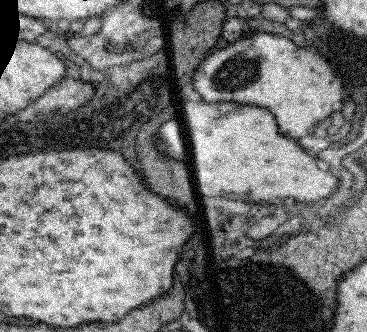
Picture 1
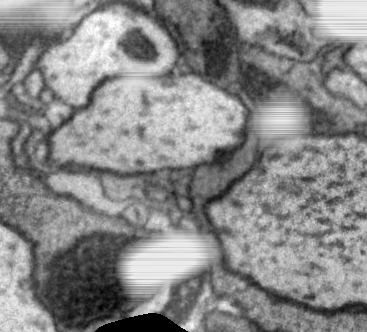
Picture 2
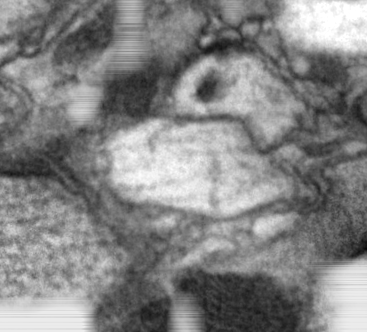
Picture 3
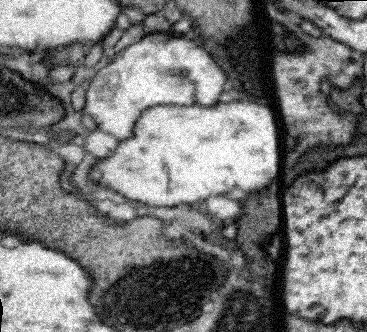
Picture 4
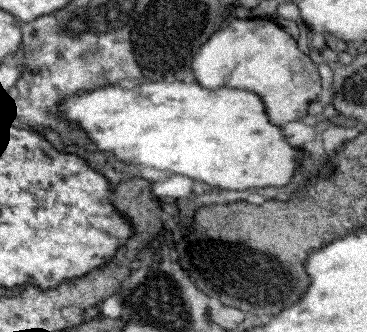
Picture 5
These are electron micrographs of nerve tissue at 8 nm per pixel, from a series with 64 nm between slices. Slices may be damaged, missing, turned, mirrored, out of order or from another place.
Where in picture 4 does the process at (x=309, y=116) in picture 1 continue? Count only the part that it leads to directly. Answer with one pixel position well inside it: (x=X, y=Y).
(x=160, y=69)

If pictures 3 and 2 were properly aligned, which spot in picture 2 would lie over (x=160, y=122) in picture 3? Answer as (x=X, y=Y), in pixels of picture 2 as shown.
(x=193, y=82)

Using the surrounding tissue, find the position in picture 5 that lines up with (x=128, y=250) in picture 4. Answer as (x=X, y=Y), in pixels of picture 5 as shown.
(x=281, y=234)

